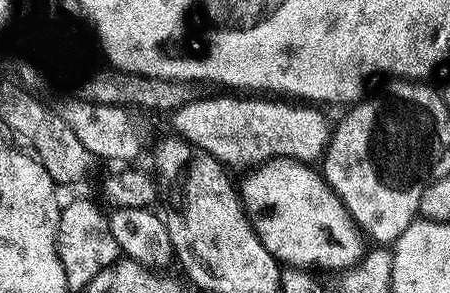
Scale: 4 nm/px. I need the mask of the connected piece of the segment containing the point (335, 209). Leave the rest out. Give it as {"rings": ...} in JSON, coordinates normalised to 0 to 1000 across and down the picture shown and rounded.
{"rings":[[[598,543],[551,580],[536,625],[540,713],[558,751],[558,778],[571,795],[580,836],[598,850],[602,874],[647,918],[702,918],[760,932],[789,908],[811,867],[811,805],[789,744],[767,713],[749,659],[698,567],[662,556],[656,543]]]}

